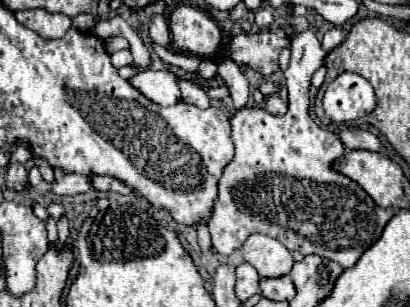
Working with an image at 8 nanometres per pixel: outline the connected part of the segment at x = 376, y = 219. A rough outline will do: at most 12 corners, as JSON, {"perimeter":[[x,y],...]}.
{"perimeter":[[292,37],[286,115],[230,117],[212,247],[252,233],[354,267],[394,209],[332,169],[310,113],[324,65]]}

